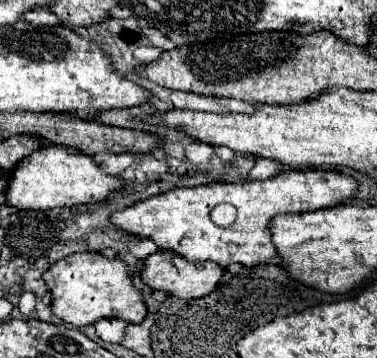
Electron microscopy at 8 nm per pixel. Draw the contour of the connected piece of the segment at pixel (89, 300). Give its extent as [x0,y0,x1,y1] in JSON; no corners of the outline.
[42,251,146,327]

